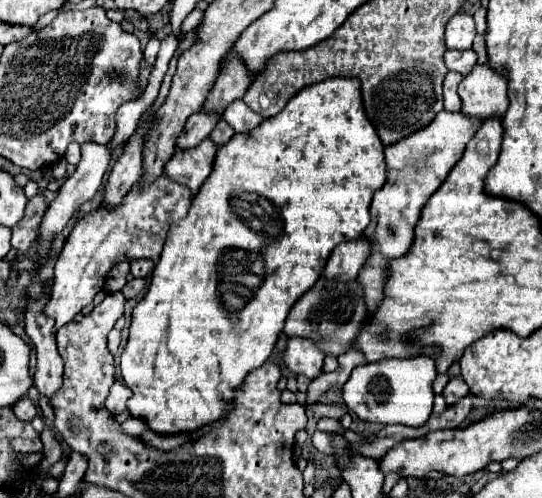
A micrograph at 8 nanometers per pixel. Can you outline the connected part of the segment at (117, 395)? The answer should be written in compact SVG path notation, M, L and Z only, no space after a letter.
M116 381L110 389L110 395L106 399L106 409L112 413L112 415L120 415L124 409L126 409L126 401L130 399L130 391L124 383Z

